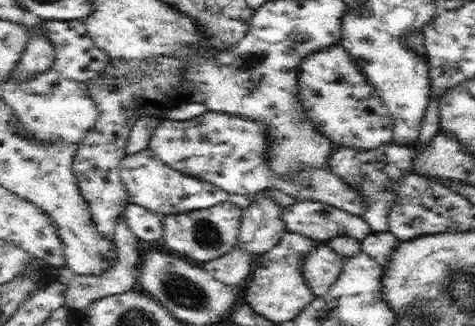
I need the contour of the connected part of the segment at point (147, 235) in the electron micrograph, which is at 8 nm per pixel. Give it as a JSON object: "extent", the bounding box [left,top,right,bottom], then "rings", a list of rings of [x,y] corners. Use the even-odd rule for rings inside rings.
{"extent":[124,203,165,240],"rings":[[[131,203],[124,216],[128,216],[133,232],[143,240],[164,240],[165,222],[164,216],[153,212],[151,208],[145,208],[140,204]]]}

